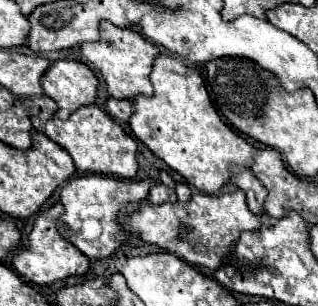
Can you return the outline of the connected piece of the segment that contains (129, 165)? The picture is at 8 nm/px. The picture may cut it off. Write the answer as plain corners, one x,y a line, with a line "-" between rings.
88,105
74,111
66,121
54,117
46,123
40,123
40,119
32,117
32,125
36,131
42,131
46,137
62,145
74,159
74,165
78,171
90,171
90,173
102,173
102,175
116,175
122,179
132,179
138,171
136,141
112,119
108,117
100,107

